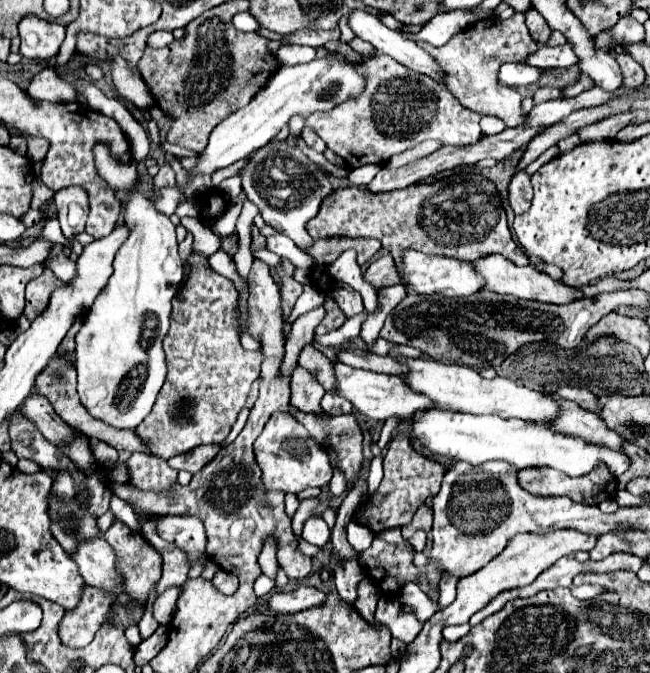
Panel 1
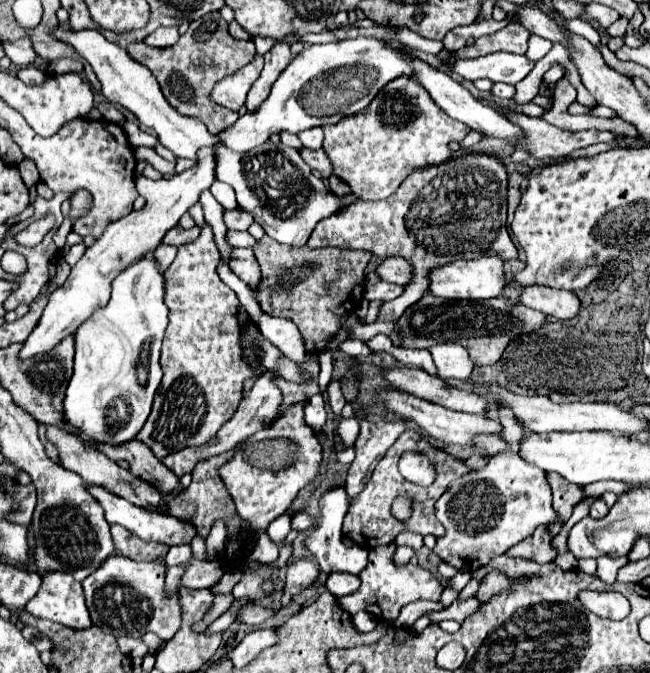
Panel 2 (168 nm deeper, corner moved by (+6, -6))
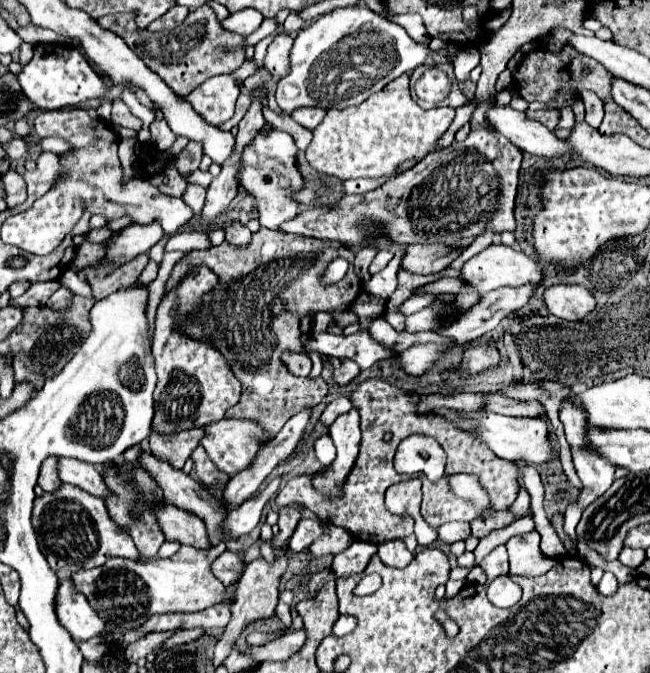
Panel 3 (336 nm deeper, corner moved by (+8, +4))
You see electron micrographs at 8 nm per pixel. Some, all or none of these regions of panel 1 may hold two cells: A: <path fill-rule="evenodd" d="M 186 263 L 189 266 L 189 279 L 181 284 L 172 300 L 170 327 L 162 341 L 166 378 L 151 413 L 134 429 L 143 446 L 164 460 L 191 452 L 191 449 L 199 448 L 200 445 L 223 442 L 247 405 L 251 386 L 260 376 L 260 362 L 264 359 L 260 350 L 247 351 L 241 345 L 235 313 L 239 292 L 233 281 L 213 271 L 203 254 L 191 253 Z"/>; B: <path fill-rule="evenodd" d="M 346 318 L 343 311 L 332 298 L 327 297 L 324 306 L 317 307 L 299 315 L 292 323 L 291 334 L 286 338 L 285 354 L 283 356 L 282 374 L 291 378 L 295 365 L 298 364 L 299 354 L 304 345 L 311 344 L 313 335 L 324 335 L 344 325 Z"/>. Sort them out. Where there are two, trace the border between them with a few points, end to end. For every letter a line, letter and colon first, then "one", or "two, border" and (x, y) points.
A: one
B: two, border (325, 305), (325, 315), (314, 329), (316, 334)

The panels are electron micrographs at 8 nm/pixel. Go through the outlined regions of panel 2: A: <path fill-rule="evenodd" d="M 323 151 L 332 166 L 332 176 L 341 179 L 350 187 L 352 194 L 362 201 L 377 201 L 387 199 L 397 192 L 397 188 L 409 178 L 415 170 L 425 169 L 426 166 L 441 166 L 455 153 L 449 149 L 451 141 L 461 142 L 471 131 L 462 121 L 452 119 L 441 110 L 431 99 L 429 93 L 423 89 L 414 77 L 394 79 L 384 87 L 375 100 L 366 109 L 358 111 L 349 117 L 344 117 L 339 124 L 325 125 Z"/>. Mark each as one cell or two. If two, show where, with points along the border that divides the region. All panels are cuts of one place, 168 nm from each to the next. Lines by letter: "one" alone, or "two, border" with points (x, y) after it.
A: one

